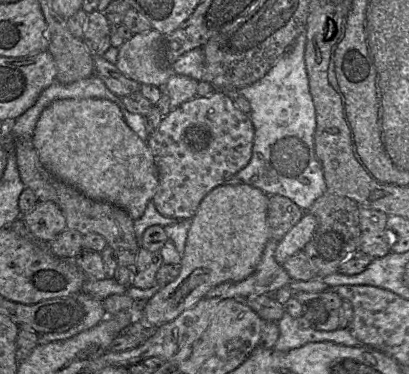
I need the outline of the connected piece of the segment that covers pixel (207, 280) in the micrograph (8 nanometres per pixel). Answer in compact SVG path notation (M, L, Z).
M245 183L236 185L222 184L210 191L199 205L191 219L185 251L181 258L181 270L173 281L161 286L159 291L147 302L139 322L148 329L156 329L176 319L182 312L193 307L206 294L219 284L238 282L249 277L257 268L266 244L270 241L267 224L269 195L261 189Z

